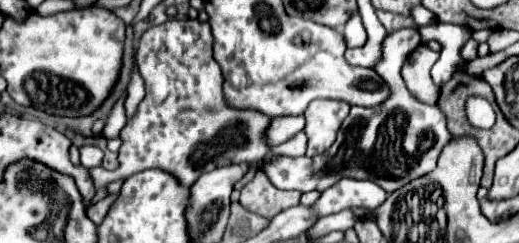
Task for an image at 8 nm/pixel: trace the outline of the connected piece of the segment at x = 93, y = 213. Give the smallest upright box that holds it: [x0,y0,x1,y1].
[86,197,114,223]

